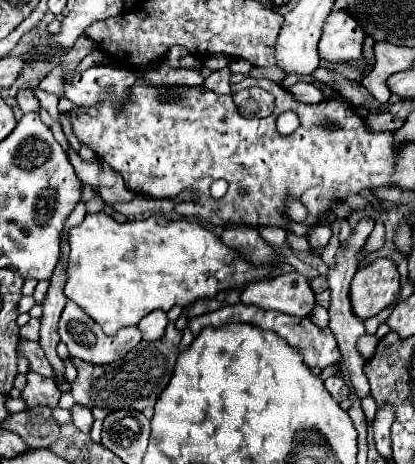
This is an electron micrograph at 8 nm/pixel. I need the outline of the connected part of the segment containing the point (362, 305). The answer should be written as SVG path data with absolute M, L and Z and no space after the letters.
M379 257L357 271L351 283L351 303L357 317L363 321L377 315L381 309L397 303L399 271L393 259Z

